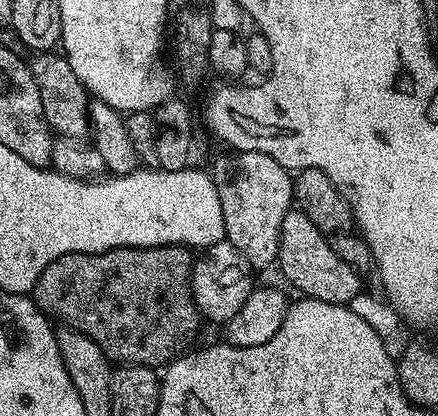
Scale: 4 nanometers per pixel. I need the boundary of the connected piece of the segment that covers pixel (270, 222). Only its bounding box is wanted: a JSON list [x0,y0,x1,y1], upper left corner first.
[210,152,293,270]

